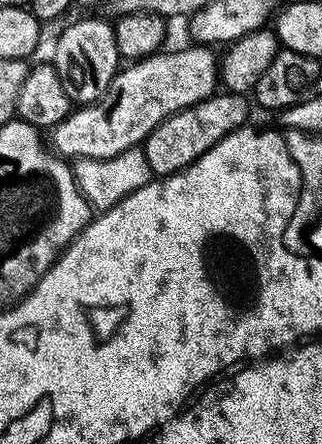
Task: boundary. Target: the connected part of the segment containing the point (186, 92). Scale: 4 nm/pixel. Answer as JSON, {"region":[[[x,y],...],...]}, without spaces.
{"region":[[[191,46],[178,52],[161,52],[154,57],[145,58],[133,63],[116,75],[111,88],[95,105],[83,107],[75,111],[71,117],[57,126],[53,131],[53,149],[68,160],[110,160],[126,152],[137,149],[147,141],[162,123],[185,111],[186,108],[197,106],[217,93],[220,60],[217,53],[209,47]]]}

